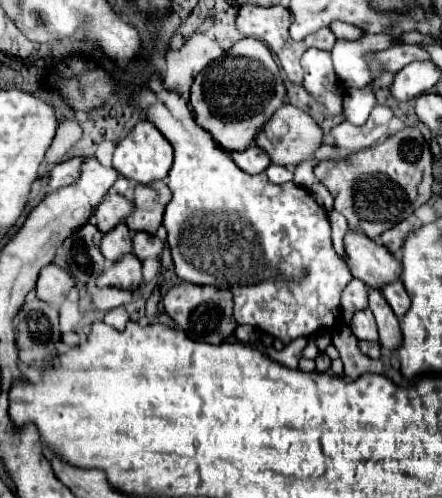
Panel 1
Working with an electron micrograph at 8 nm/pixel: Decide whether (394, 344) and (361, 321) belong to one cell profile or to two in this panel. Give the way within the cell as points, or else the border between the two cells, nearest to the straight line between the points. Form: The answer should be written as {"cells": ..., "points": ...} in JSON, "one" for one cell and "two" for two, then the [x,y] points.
{"cells":"two","points":[[369,307],[369,309],[372,311],[372,314],[374,314],[375,316],[375,321],[377,324],[379,334],[379,342]]}

